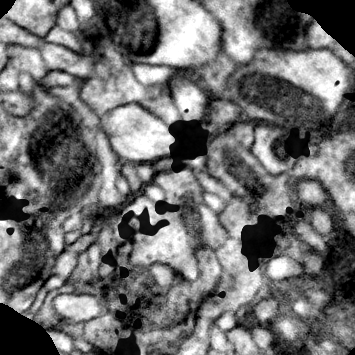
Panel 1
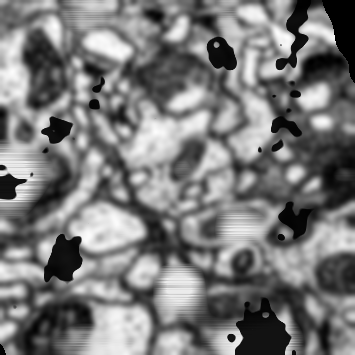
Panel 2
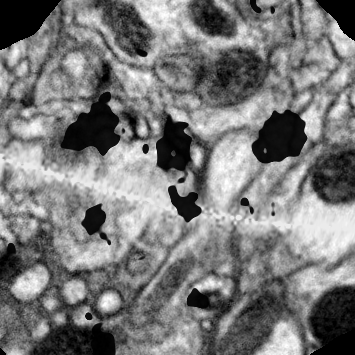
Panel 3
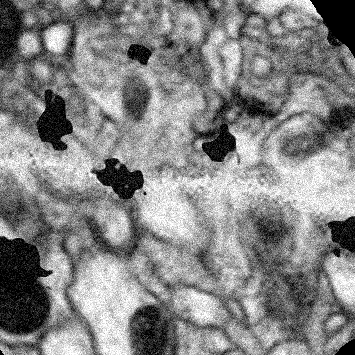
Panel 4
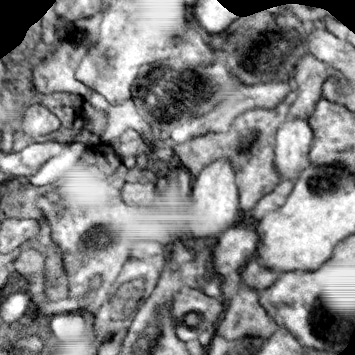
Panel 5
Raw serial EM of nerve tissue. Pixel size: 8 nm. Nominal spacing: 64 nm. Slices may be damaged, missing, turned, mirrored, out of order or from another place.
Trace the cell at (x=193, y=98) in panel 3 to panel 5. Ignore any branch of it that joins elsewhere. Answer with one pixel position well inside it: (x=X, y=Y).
(x=220, y=119)

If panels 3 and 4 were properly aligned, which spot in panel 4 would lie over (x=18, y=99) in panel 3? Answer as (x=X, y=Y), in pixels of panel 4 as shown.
(x=247, y=22)

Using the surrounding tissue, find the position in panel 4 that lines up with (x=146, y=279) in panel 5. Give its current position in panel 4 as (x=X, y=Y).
(x=81, y=127)

